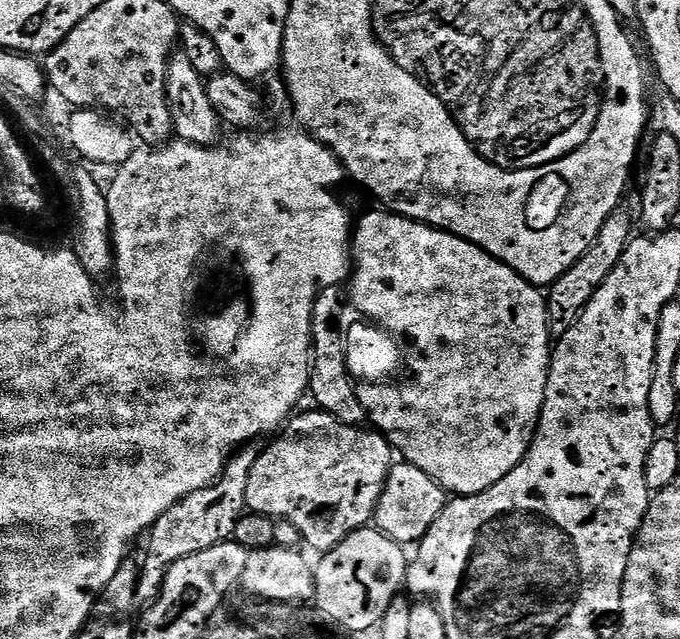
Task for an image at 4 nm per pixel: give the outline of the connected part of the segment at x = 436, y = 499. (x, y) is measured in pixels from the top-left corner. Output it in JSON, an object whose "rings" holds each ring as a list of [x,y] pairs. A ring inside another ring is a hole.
{"rings":[[[396,462],[388,471],[388,481],[384,484],[380,501],[376,507],[374,524],[395,544],[401,546],[415,545],[428,533],[432,523],[440,517],[445,503],[444,487],[434,478],[430,478],[430,474],[418,470],[418,466],[413,464]]]}

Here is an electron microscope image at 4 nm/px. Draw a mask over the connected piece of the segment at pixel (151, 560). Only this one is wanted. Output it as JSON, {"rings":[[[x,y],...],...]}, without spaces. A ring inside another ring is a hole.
{"rings":[[[256,442],[245,444],[229,459],[224,467],[223,476],[211,488],[185,496],[174,511],[157,518],[146,536],[148,557],[145,558],[144,564],[142,560],[142,567],[139,569],[140,581],[136,583],[136,598],[141,605],[147,606],[152,603],[163,583],[164,573],[174,562],[235,537],[240,517],[246,512],[248,471],[252,469],[262,451],[261,445],[258,445]]]}

